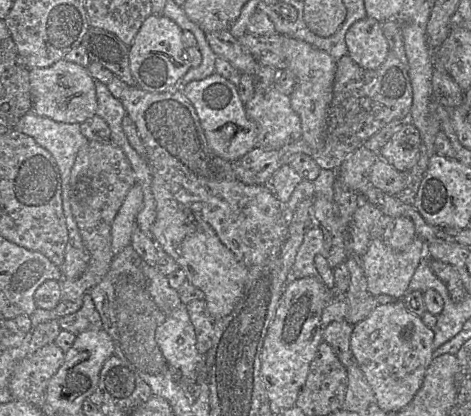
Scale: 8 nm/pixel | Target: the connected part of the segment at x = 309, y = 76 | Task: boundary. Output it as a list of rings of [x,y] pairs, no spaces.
[[[245,33],[237,40],[256,58],[265,52],[273,52],[282,58],[285,67],[293,73],[295,78],[295,84],[289,94],[289,99],[292,109],[301,121],[301,139],[314,151],[321,150],[325,144],[327,113],[333,95],[336,61],[327,52],[303,40],[279,33],[265,36]]]

